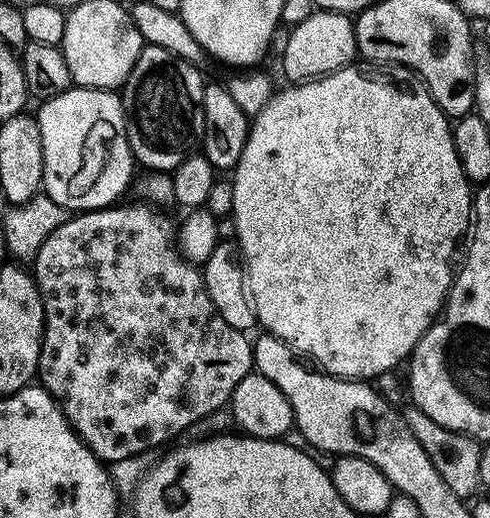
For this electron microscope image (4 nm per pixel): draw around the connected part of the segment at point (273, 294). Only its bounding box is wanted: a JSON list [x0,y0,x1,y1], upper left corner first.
[230,63,474,379]

